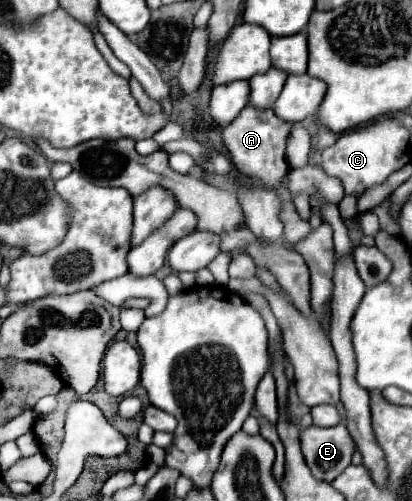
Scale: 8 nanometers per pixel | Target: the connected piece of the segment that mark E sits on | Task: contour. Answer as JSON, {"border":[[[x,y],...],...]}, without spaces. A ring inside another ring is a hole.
{"border":[[[338,424],[330,428],[308,426],[300,430],[300,444],[304,462],[308,464],[312,476],[322,482],[332,482],[336,476],[350,466],[350,458],[356,450],[348,430]]]}

